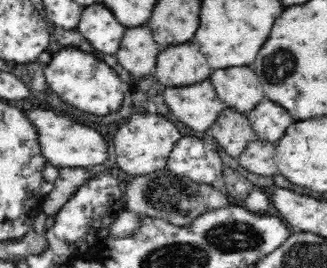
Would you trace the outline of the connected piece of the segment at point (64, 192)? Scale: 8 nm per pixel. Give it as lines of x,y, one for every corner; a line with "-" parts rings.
58,167
56,186
52,192
45,195
42,202
42,211
47,215
55,215
70,200
73,195
88,179
95,177
97,170
90,168

